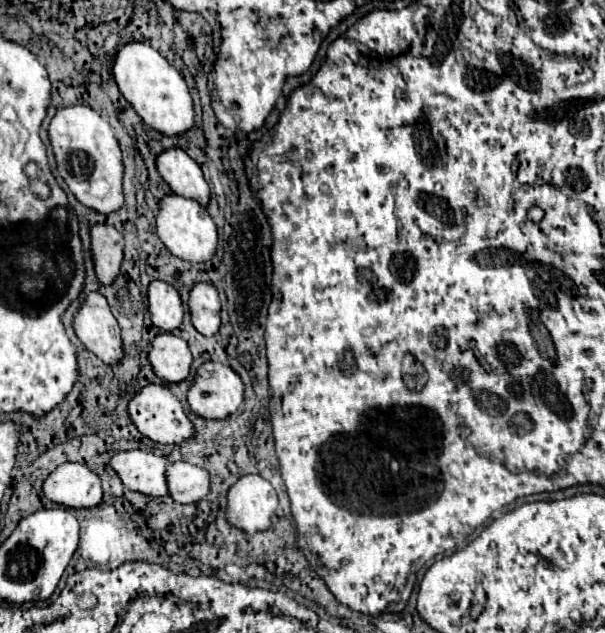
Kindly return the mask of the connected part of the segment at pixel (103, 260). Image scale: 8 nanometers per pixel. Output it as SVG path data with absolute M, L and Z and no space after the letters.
M94 225L92 231L92 253L94 269L100 285L110 285L116 281L122 257L124 257L124 237L112 225Z

